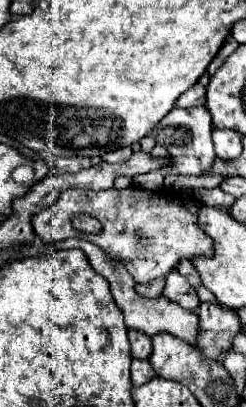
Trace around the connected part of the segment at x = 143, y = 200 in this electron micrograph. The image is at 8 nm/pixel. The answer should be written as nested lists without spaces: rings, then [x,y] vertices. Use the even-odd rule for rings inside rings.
[[[129,187],[129,189],[105,189],[105,191],[85,191],[85,189],[67,189],[59,195],[57,203],[49,209],[33,215],[35,233],[47,241],[57,243],[69,237],[85,237],[91,243],[107,251],[109,257],[123,261],[125,269],[131,273],[135,283],[149,283],[157,277],[165,277],[181,257],[191,259],[195,255],[211,255],[211,239],[195,225],[197,223],[199,203],[193,197],[175,193],[175,199],[169,199],[165,193]],[[73,213],[87,213],[101,221],[103,231],[97,235],[83,235],[73,229],[69,217]]]

